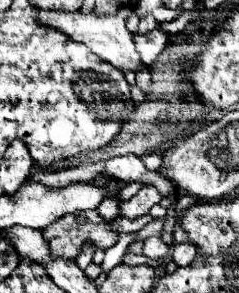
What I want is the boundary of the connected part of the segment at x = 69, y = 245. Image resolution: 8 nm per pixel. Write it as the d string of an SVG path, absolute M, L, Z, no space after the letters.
M96 210L66 214L62 220L50 224L50 228L44 228L44 236L56 258L76 258L84 240L96 242L102 250L114 246L118 240L118 234L110 230Z

